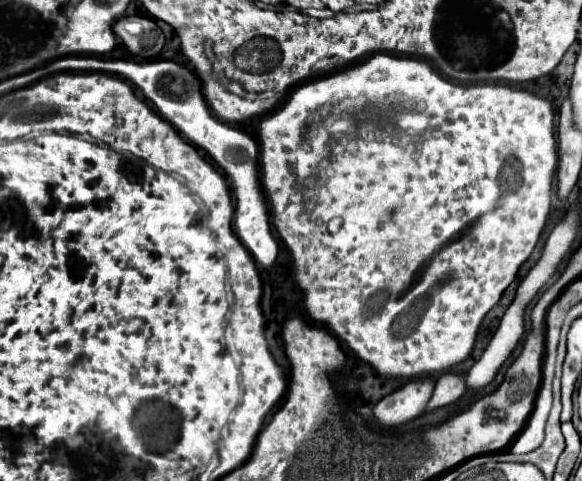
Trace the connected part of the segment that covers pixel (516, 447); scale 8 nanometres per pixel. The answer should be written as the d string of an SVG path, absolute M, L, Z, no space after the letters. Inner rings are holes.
M541 385L537 399L535 399L533 413L529 415L521 433L515 437L511 445L511 453L529 453L543 443L543 429L545 429L549 411L551 411L551 387Z

